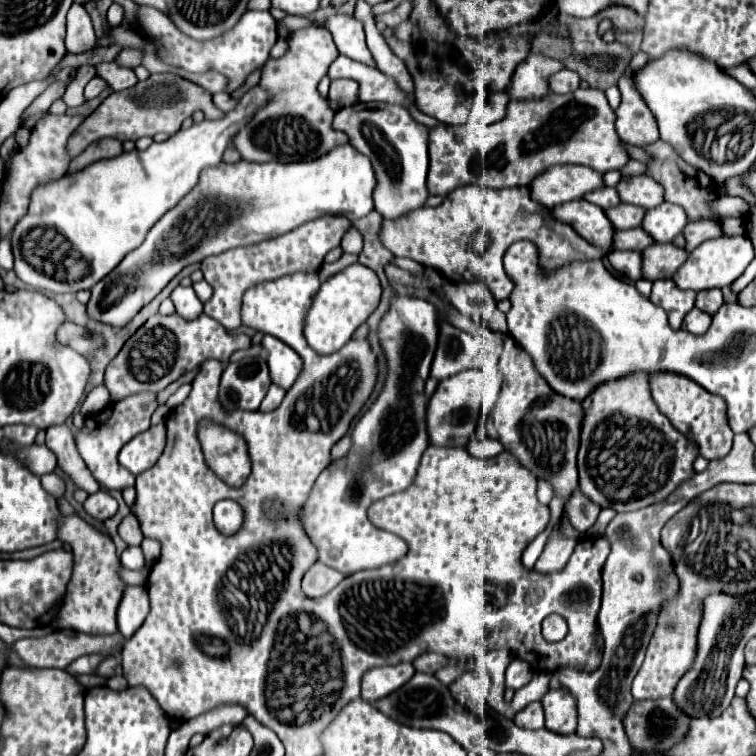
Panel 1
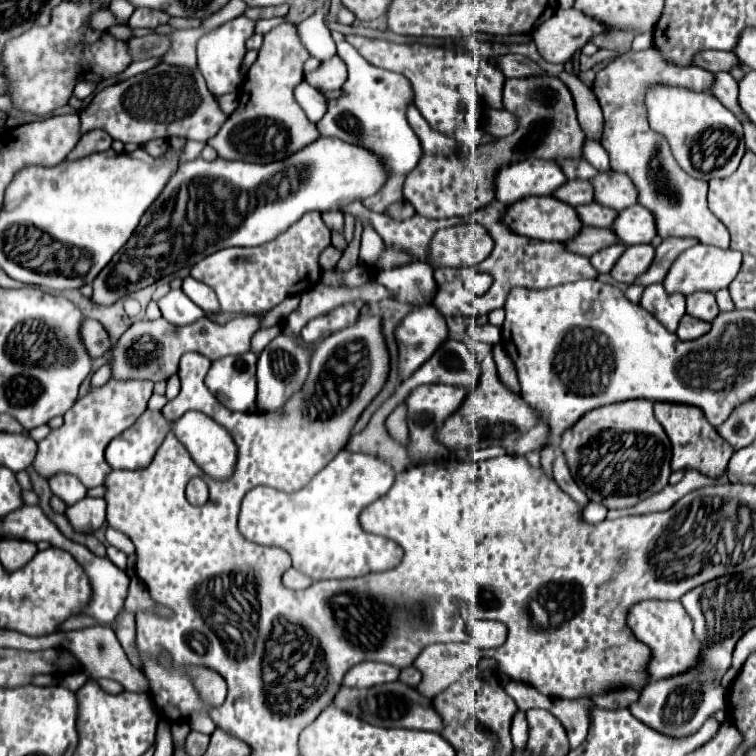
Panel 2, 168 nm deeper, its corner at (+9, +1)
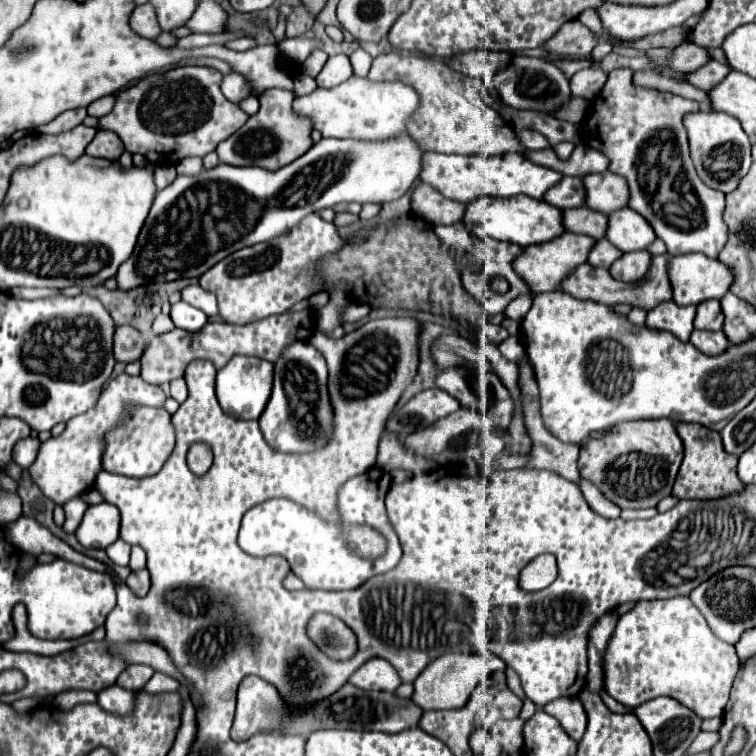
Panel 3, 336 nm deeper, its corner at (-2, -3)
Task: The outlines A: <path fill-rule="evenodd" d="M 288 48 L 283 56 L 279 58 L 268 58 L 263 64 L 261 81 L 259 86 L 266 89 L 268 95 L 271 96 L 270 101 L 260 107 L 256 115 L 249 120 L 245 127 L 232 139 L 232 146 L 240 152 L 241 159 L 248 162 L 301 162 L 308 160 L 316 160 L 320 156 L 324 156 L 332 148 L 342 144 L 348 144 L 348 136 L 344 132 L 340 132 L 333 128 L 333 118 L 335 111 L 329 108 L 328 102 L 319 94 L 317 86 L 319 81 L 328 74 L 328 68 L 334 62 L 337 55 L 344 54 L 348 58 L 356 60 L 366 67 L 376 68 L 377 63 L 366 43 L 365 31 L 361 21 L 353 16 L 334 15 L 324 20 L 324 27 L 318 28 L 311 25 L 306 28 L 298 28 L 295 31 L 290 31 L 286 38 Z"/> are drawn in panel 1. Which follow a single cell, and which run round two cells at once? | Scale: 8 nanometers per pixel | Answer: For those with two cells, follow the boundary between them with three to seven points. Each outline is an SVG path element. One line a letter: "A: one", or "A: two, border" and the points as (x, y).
A: two, border (325, 26), (334, 41), (336, 49), (340, 53)

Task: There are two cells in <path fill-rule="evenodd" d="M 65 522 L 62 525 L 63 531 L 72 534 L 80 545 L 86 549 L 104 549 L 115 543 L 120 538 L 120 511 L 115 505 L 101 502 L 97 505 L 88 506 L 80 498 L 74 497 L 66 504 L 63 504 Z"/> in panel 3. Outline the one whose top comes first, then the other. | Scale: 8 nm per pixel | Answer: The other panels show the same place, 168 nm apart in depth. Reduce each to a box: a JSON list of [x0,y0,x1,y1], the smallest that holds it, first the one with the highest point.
[[62,497,88,535],[73,502,120,550]]

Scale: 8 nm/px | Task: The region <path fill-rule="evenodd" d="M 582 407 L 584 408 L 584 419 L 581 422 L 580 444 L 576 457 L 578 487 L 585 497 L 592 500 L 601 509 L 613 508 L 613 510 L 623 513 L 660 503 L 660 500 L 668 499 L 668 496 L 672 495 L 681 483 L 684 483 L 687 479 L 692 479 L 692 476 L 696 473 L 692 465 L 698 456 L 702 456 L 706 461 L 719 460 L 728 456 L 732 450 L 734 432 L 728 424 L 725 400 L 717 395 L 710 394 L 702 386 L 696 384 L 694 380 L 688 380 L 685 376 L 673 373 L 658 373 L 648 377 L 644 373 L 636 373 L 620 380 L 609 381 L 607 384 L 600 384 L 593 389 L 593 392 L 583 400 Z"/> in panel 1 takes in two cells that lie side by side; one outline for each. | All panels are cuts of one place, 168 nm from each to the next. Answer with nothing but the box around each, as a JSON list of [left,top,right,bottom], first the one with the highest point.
[[577,373,698,513],[649,373,734,461]]

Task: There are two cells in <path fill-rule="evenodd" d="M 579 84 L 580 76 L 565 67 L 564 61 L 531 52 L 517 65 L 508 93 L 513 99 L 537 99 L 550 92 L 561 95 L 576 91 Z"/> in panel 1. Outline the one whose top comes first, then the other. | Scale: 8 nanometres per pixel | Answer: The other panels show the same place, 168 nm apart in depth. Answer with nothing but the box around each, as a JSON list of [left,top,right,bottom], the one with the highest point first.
[[508,53,565,100],[548,67,580,94]]

